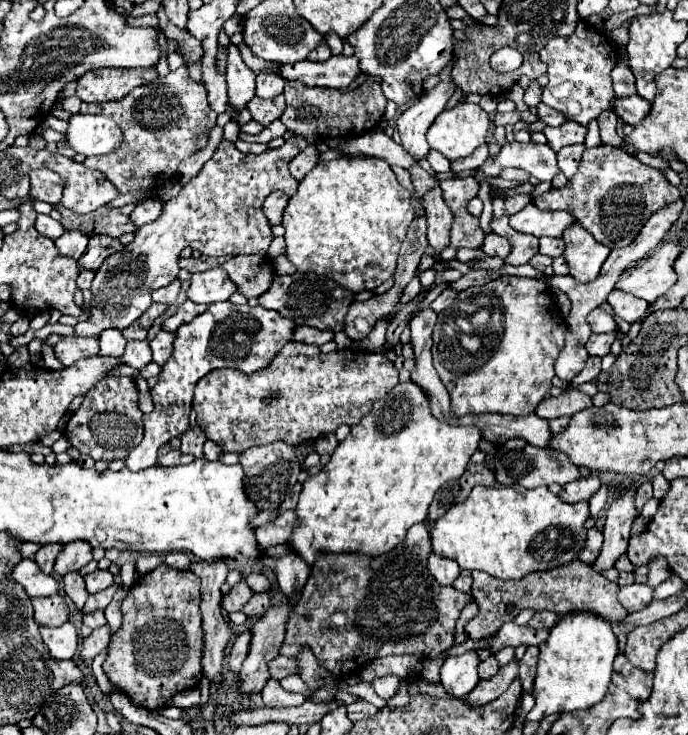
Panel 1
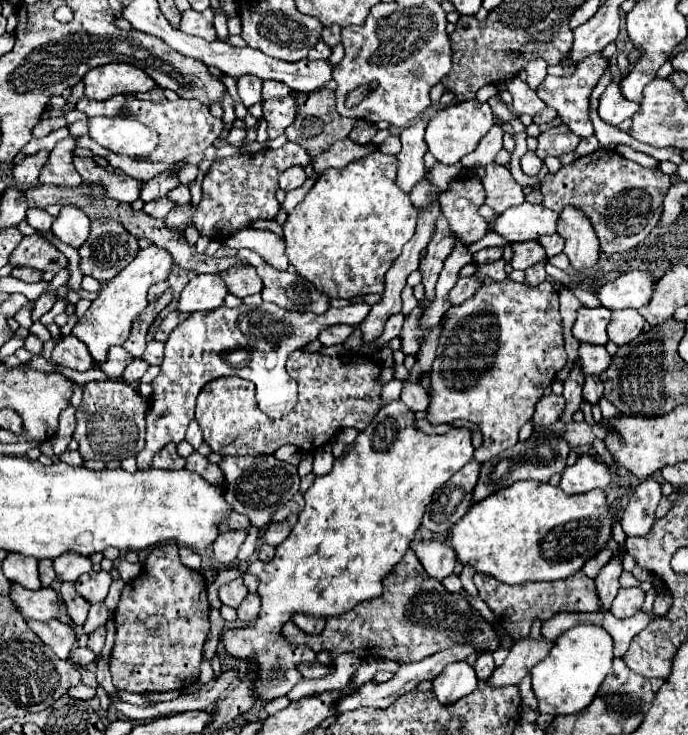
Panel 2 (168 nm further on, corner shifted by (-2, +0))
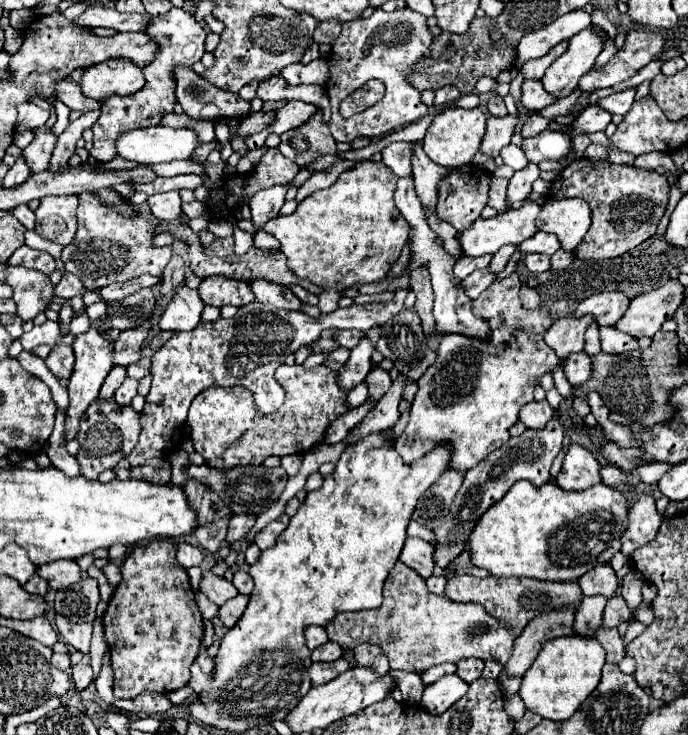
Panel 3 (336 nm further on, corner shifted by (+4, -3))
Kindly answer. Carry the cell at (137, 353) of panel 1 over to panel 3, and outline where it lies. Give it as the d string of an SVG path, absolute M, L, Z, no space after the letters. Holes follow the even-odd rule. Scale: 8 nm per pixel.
M125 378L125 382L117 388L115 392L115 400L117 404L131 404L131 400L137 396L137 380L133 378Z

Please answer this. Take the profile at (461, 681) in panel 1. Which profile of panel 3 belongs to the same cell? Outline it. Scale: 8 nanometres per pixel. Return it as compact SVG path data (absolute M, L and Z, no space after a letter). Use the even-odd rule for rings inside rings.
M447 674L425 686L421 706L433 714L443 714L449 706L467 694L467 688L469 684L465 684L465 680L461 680L457 674Z

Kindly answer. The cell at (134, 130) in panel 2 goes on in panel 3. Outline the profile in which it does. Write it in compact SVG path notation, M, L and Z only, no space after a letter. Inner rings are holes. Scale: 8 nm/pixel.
M149 126L123 132L117 138L117 156L135 160L143 166L171 160L185 160L199 146L197 134L189 128Z

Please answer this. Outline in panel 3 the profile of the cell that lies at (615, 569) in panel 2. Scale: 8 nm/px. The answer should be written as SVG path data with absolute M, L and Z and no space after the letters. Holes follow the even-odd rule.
M583 596L575 614L575 632L581 636L593 636L593 628L601 626L607 596Z

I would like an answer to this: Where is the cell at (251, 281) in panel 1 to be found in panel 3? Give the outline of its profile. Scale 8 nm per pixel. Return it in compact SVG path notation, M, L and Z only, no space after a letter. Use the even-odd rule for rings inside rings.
M225 276L203 278L197 290L199 290L201 300L213 306L225 306L225 304L245 306L255 300L251 284L245 284L239 280L225 280Z

